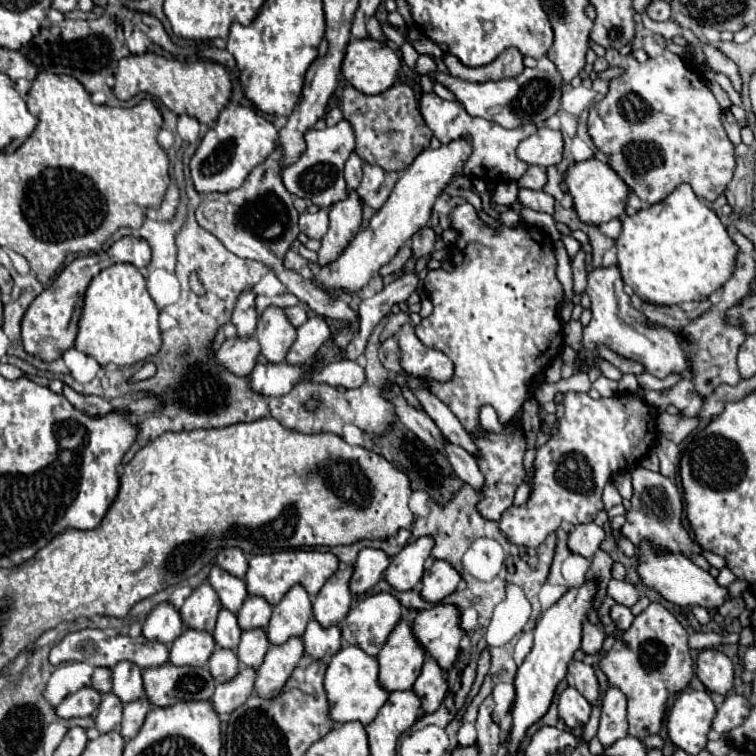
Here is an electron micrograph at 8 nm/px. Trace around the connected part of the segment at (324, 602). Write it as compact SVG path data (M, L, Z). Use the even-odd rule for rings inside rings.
M351 566L337 570L313 600L313 618L323 626L337 626L351 608L351 592L347 588Z

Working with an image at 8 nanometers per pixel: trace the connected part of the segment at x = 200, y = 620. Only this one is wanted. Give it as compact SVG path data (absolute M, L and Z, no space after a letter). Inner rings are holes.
M201 584L185 600L185 604L179 610L179 616L181 616L183 624L191 630L213 632L219 610L221 610L219 598L215 596L215 590L209 584Z

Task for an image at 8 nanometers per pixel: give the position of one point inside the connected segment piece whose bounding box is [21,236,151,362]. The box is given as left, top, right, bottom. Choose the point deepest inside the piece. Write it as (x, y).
(49, 327)

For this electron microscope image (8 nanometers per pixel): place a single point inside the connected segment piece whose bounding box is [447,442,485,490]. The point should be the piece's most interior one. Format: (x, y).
(465, 466)

